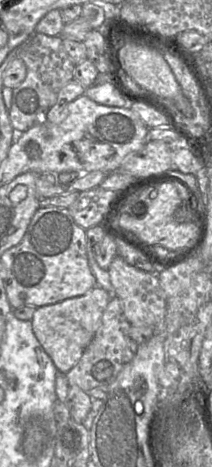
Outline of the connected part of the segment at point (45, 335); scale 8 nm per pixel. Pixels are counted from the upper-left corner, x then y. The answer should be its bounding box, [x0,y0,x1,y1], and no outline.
[30,285,110,373]

